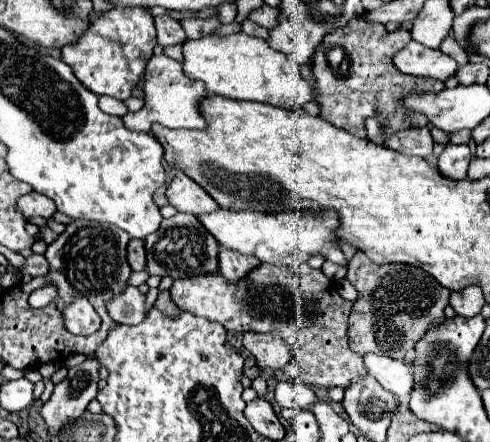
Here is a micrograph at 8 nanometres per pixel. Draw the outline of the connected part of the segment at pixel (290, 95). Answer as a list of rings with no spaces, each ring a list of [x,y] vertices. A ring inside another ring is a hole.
[[[233,33],[227,37],[207,35],[203,39],[185,41],[183,57],[185,75],[203,81],[205,89],[215,95],[239,101],[257,101],[291,111],[299,111],[305,103],[313,101],[313,85],[301,75],[299,65],[287,55],[271,49],[265,39],[245,33]]]

